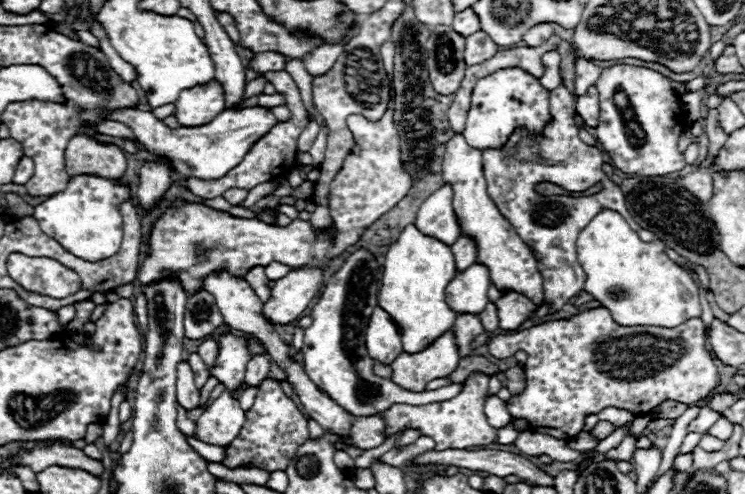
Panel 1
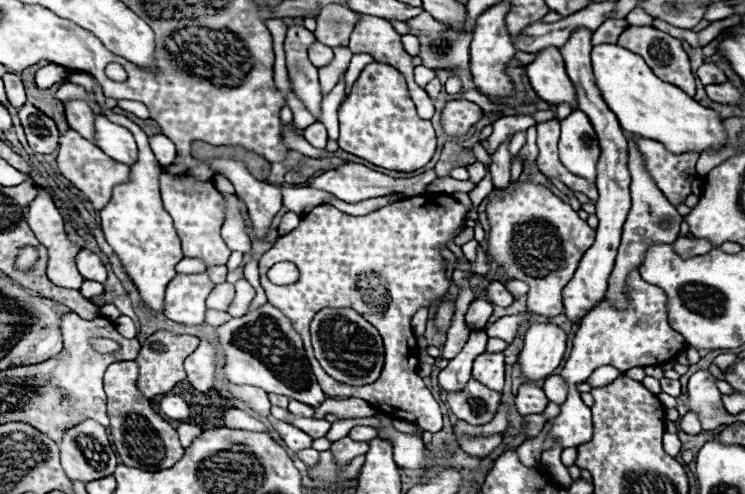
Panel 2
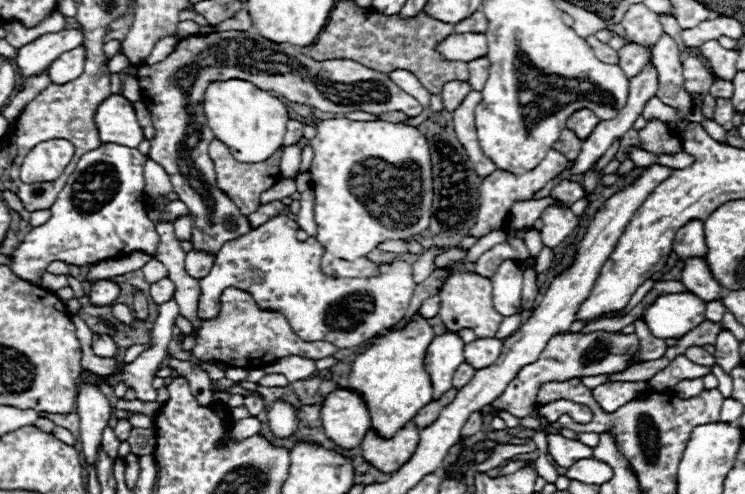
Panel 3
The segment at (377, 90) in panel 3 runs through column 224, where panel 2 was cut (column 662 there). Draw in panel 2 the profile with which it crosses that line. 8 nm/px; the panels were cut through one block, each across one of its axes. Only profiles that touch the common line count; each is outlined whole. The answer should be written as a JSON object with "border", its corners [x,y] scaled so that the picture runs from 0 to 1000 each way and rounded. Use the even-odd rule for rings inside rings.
{"border":[[[843,53],[832,69],[832,77],[830,77],[827,89],[835,93],[835,97],[840,97],[840,101],[848,101],[851,109],[859,109],[883,158],[889,158],[891,166],[899,166],[899,170],[915,178],[921,190],[932,194],[932,186],[934,186],[932,150],[926,142],[926,126],[923,126],[923,113],[918,105],[913,81],[902,77],[899,69],[894,69],[889,61],[881,61],[878,53]],[[848,283],[843,287],[843,316],[846,316],[843,344],[846,344],[846,356],[848,356],[848,368],[846,368],[848,421],[846,421],[846,433],[843,433],[838,466],[835,466],[835,490],[832,490],[832,502],[830,502],[827,534],[824,534],[824,547],[819,555],[816,591],[813,591],[813,603],[819,611],[824,611],[824,619],[830,619],[830,623],[840,623],[840,603],[838,603],[835,591],[838,591],[838,571],[840,571],[843,551],[862,534],[870,498],[875,498],[878,490],[902,494],[913,474],[913,449],[915,449],[915,437],[910,433],[910,425],[891,401],[891,393],[883,385],[883,377],[878,372],[878,364],[867,348],[862,316],[854,304]]]}

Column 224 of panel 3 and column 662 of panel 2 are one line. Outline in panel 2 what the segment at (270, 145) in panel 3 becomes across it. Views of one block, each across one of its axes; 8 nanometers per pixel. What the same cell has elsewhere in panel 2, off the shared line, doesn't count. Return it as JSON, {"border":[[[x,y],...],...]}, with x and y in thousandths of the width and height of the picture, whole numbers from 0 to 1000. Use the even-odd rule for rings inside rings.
{"border":[[[805,89],[795,101],[795,134],[808,198],[827,231],[838,267],[891,287],[894,304],[899,304],[902,312],[942,312],[948,304],[966,304],[969,296],[974,296],[977,279],[974,259],[969,255],[972,239],[961,223],[934,206],[910,174],[894,170],[891,162],[878,154],[862,113],[827,89]]]}

